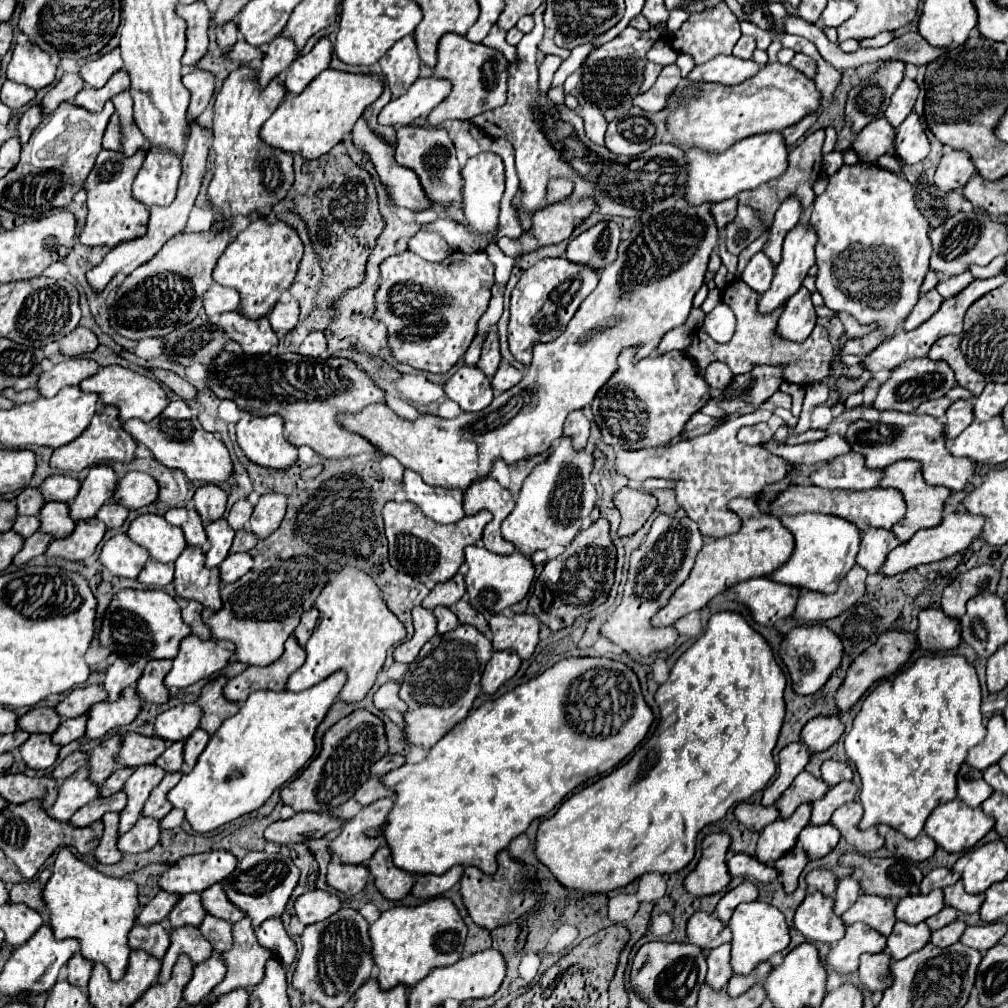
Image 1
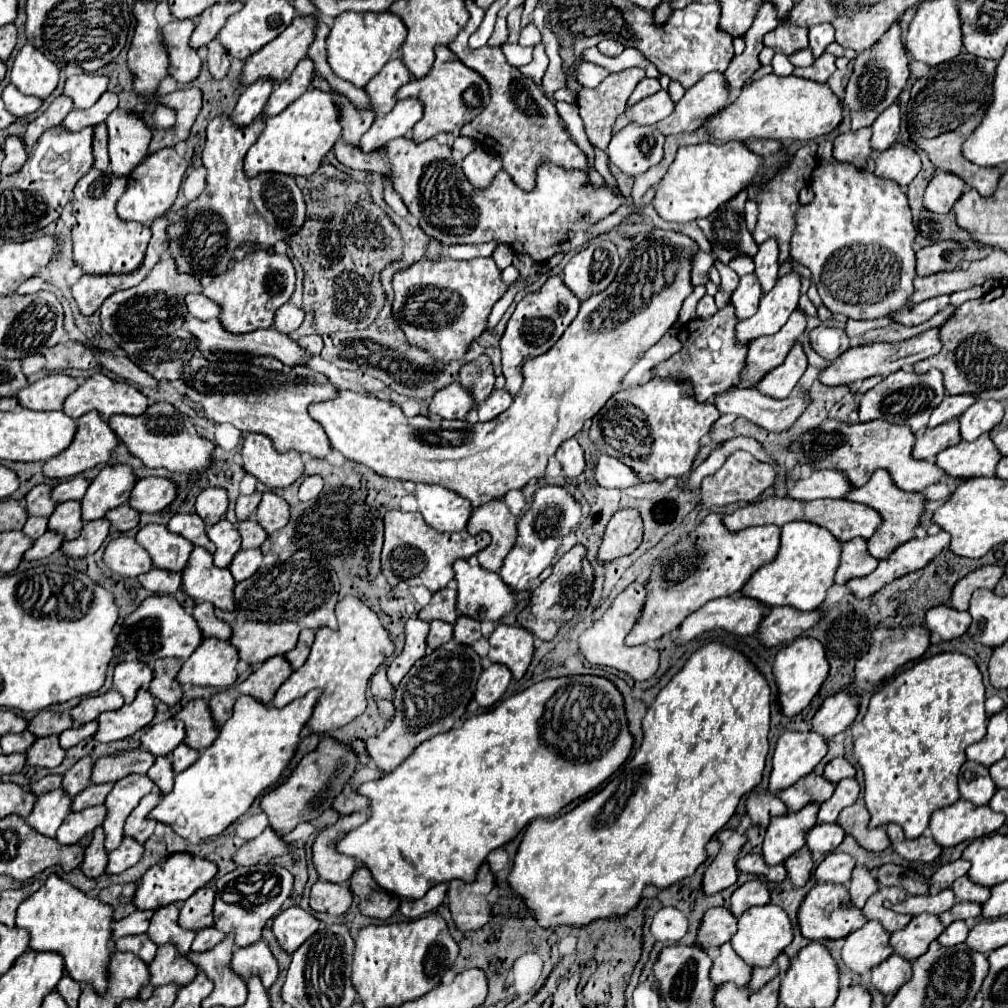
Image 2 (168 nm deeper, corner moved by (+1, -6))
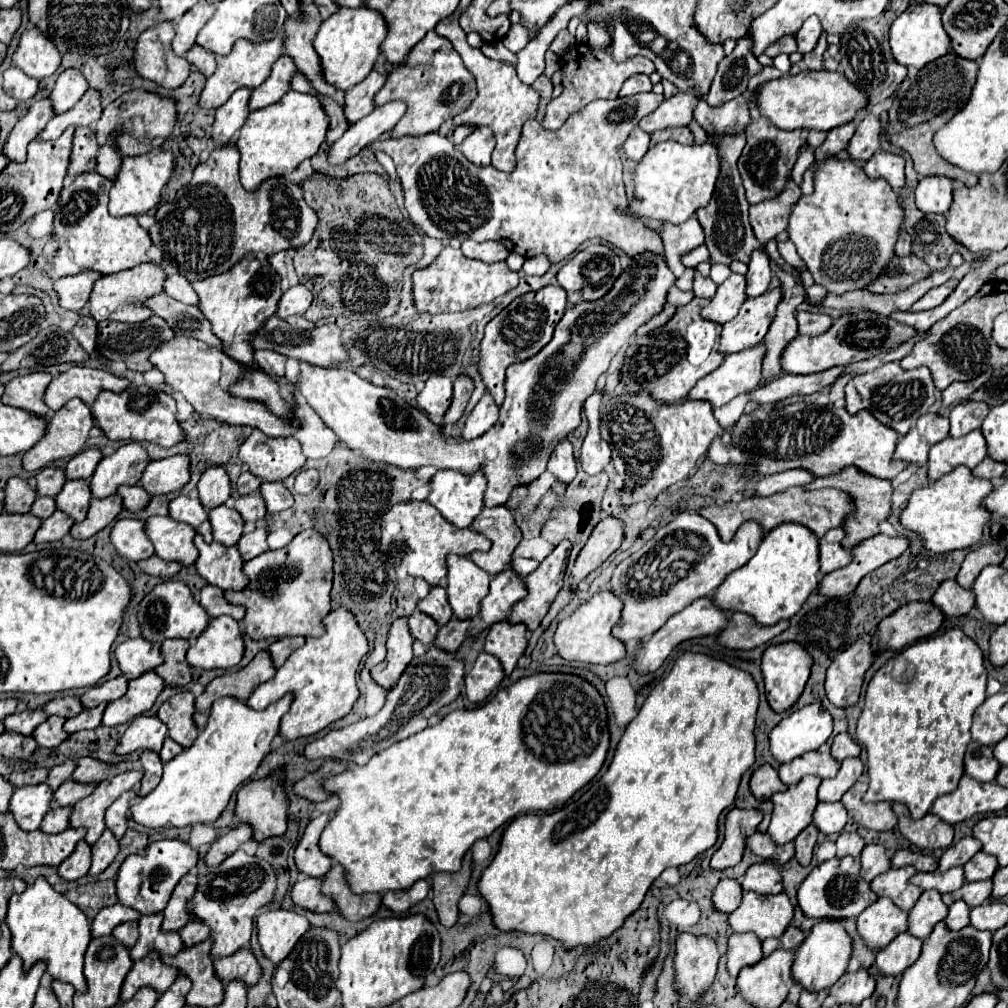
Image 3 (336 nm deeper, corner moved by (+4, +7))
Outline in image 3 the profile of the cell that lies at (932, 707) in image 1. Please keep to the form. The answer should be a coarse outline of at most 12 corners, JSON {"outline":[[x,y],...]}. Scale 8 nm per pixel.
{"outline":[[960,629],[870,679],[866,801],[912,817],[958,787],[982,649]]}

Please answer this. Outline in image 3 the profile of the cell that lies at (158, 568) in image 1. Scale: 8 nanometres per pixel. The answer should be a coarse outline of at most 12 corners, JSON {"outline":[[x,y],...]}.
{"outline":[[158,555],[140,561],[144,573],[170,579],[182,565],[164,561]]}

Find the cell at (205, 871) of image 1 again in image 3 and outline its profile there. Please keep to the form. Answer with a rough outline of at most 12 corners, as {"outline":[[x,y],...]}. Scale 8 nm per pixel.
{"outline":[[154,841],[116,875],[118,903],[160,913],[198,861],[184,841]]}

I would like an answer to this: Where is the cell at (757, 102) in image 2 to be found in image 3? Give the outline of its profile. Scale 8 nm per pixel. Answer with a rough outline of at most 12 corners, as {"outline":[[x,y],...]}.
{"outline":[[836,71],[784,75],[758,89],[778,129],[830,131],[868,95]]}

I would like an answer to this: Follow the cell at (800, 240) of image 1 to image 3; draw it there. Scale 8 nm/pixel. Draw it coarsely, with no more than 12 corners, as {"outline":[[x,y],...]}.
{"outline":[[780,289],[746,299],[722,325],[718,353],[758,345],[772,323]]}

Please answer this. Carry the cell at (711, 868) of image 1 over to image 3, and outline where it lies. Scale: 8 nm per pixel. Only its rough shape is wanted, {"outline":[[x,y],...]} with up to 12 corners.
{"outline":[[732,809],[724,843],[712,855],[712,869],[734,867],[748,835],[762,821],[760,809]]}

